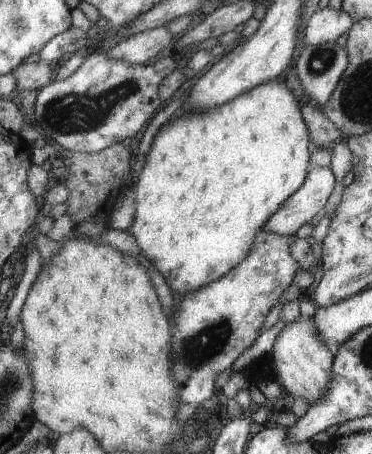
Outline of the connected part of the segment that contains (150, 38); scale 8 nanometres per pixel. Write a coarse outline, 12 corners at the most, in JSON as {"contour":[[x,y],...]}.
{"contour":[[162,26],[123,39],[106,55],[131,64],[160,55],[174,33]]}

